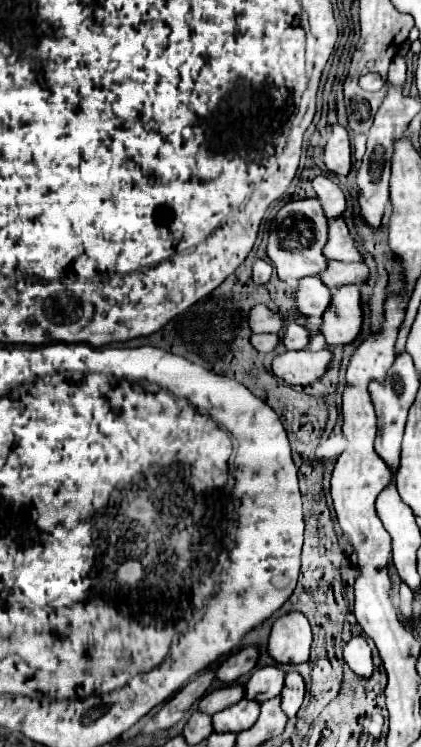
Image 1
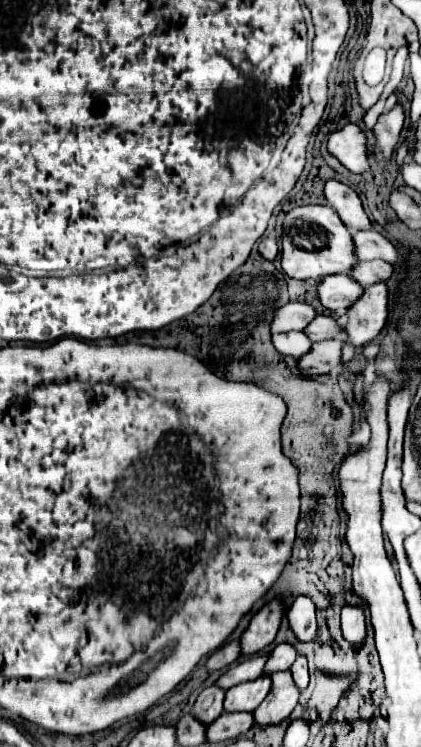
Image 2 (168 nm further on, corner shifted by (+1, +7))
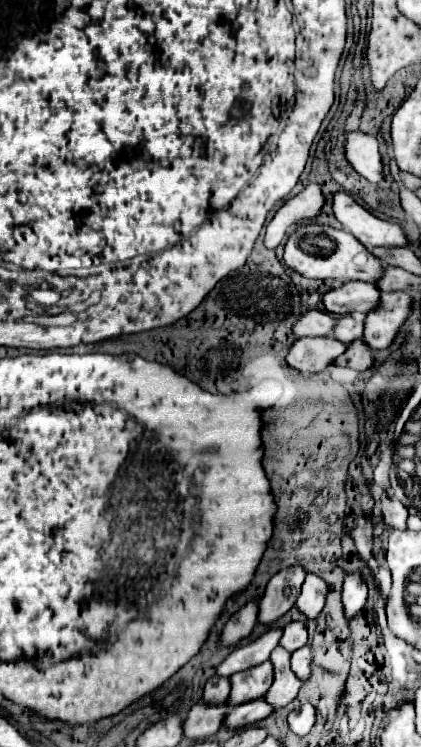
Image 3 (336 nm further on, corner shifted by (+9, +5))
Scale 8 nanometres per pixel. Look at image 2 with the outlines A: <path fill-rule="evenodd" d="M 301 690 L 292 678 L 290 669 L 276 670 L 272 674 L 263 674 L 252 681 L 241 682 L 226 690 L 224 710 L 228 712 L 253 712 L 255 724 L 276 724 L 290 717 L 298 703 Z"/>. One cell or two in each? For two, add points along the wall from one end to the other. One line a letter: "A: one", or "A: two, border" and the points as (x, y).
A: two, border (271, 674), (271, 686), (253, 711)

